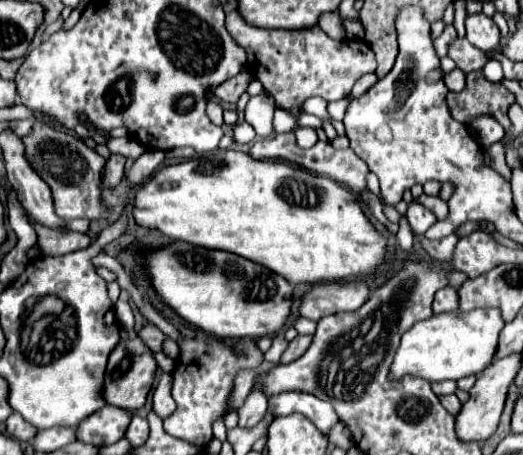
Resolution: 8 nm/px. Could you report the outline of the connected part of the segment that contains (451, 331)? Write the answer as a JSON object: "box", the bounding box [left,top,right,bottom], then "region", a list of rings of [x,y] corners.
{"box":[391,308,505,382],"region":[[[479,308],[471,312],[445,312],[435,314],[429,320],[417,322],[401,338],[401,346],[391,364],[391,378],[401,378],[405,374],[425,378],[429,382],[439,380],[461,380],[465,376],[477,374],[489,366],[497,354],[499,334],[505,322],[499,308]]]}

